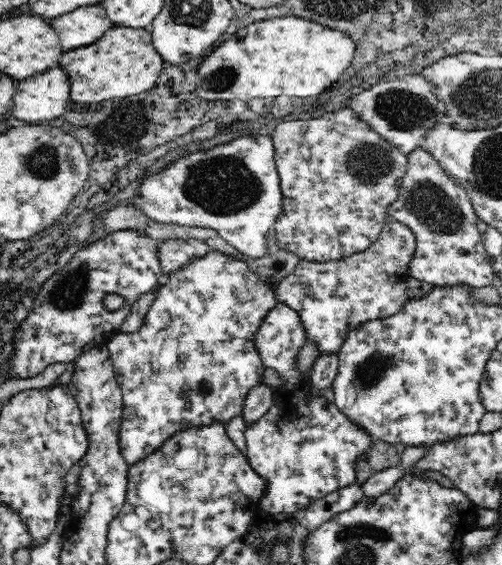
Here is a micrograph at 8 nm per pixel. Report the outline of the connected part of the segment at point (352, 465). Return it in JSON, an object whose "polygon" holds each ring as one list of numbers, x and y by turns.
{"polygon":[[278,303,272,312,264,318,256,336,256,346,260,351,264,366,274,368,280,380,280,386,271,387,272,408,264,416,252,421,246,430,246,457,255,471,266,479,266,492,259,506,270,513,292,512,298,507,311,506,324,495,358,485,358,464,374,448,372,433,360,423,350,419,336,405,333,387,324,387,314,391,314,383,309,371,298,367,298,356,302,345,307,341,306,325,298,311,284,303]]}

